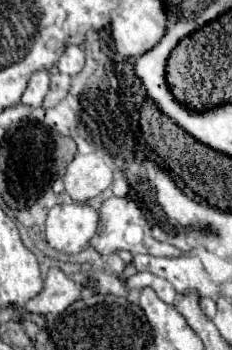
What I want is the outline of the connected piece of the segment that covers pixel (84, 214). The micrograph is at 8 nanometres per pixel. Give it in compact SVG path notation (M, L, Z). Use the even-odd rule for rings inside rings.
M85 203L55 205L47 215L47 243L51 249L75 255L83 251L97 231L99 215Z

